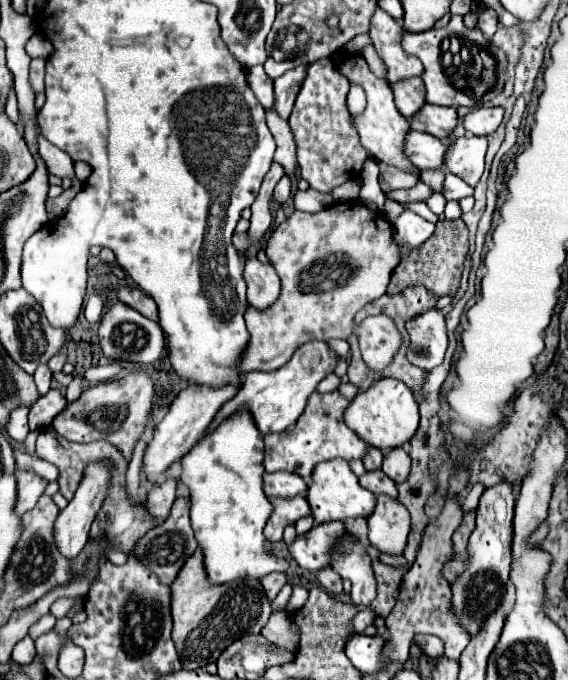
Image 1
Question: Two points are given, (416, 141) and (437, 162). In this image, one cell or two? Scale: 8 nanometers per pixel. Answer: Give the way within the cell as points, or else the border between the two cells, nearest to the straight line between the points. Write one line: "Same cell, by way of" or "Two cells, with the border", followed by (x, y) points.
Same cell, by way of (426, 150)

